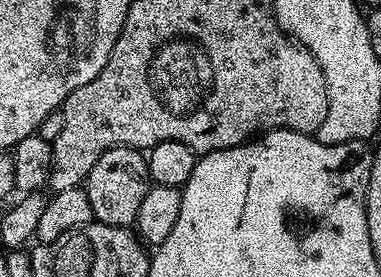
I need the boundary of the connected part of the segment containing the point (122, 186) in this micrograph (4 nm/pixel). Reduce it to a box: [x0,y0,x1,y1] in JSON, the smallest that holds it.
[86,147,149,228]

